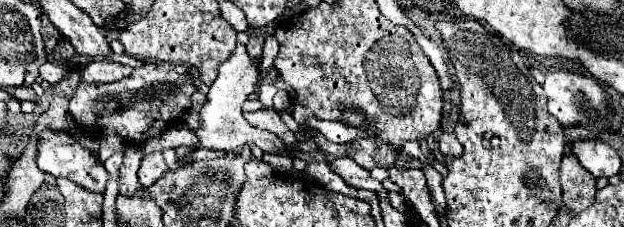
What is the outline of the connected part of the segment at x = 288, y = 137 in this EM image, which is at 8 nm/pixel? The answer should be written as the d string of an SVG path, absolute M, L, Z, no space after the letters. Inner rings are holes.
M259 110L259 112L249 112L245 114L245 120L261 130L269 130L273 134L277 134L281 138L281 142L285 142L285 146L293 146L293 150L299 148L299 140L295 138L295 134L285 126L285 122L279 118L279 114L275 114L273 110Z

